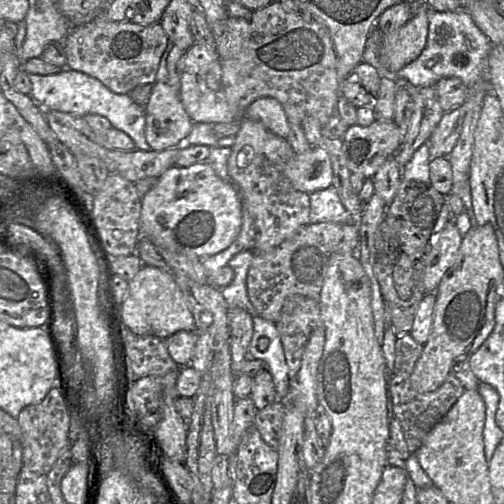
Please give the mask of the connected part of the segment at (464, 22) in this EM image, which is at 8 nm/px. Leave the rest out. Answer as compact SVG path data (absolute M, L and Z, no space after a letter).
M462 7L449 12L429 8L427 17L429 32L424 49L394 77L405 78L416 87L430 86L443 78L458 78L468 87L482 80L486 76L487 59L493 45L475 24L470 13Z

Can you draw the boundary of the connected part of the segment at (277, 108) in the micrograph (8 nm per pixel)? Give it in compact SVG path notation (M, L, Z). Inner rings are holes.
M271 97L259 98L245 110L242 118L250 118L261 122L276 135L287 138L290 132L290 122L278 100Z

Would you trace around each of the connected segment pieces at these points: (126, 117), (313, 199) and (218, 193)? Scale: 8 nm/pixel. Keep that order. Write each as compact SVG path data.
M62 69L57 74L28 74L32 84L30 96L44 110L54 110L84 117L87 114L98 114L106 117L113 128L126 133L134 142L136 149L153 151L145 138L145 107L136 104L129 94L117 94L108 89L99 80L82 72Z
M333 186L310 194L310 222L352 224L352 217Z
M208 163L193 164L188 167L173 166L165 171L157 184L142 197L139 231L141 237L149 238L154 245L172 253L181 254L189 258L205 259L228 248L237 238L243 221L243 205L236 187L231 181L224 181L217 176L214 169Z

